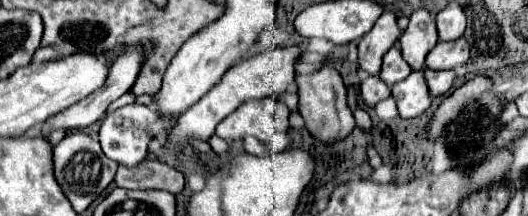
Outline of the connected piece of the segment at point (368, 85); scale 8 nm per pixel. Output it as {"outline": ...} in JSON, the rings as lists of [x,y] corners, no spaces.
{"outline":[[[369,76],[361,82],[361,96],[367,106],[375,106],[377,102],[389,98],[391,90],[379,76]]]}

